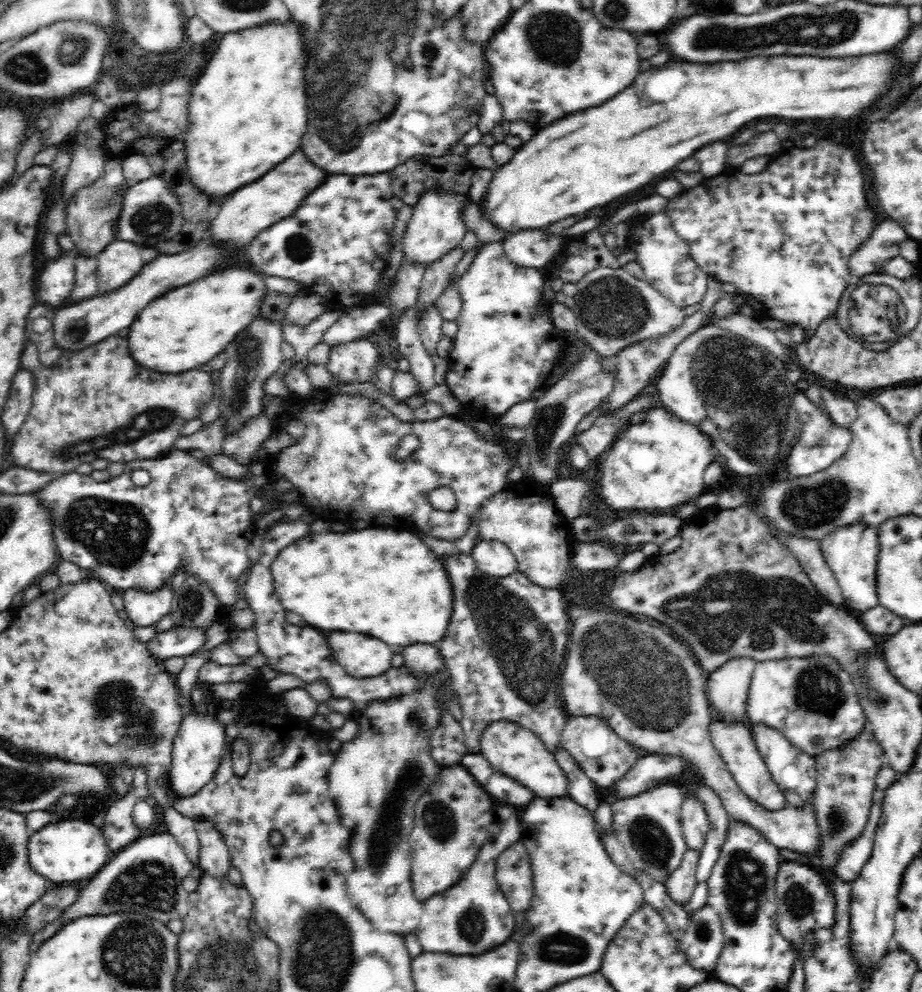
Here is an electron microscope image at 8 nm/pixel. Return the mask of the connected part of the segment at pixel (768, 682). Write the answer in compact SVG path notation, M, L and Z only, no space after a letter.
M814 653L805 657L757 661L747 689L747 722L762 723L778 729L794 746L812 757L845 745L865 728L867 722L850 671L842 668L840 662L830 655Z

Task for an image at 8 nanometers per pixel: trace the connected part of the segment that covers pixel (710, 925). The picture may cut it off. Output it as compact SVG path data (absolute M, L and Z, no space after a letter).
M709 905L692 911L679 941L691 966L713 972L725 946L723 923L717 911Z

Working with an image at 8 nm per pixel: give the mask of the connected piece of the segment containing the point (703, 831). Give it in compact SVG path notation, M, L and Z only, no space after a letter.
M686 794L684 802L682 802L681 827L687 848L695 850L698 854L700 854L704 846L704 842L706 842L709 820L705 810L703 809L702 803L693 795L687 797Z

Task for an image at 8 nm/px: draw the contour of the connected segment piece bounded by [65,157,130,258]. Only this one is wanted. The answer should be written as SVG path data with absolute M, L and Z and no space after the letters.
M122 157L108 158L104 172L94 181L94 184L80 188L76 196L72 198L70 206L65 211L65 222L69 229L70 237L74 243L71 253L84 258L95 258L95 256L106 248L106 245L116 241L115 224L121 207L122 197L125 190L130 188L125 182L122 172Z

